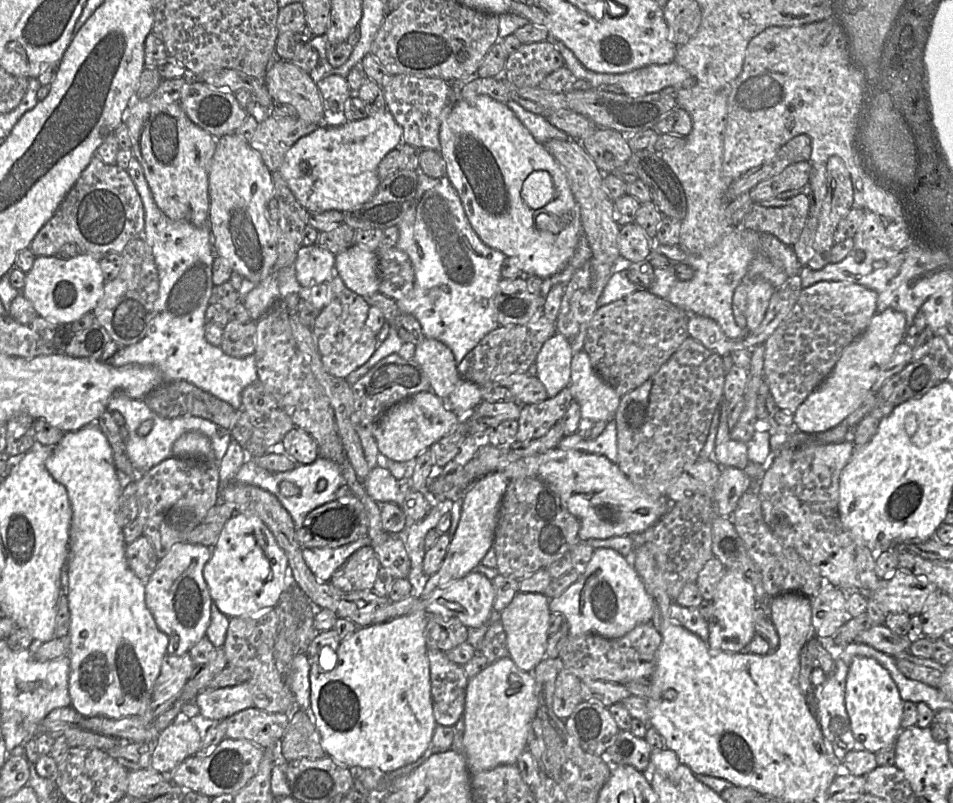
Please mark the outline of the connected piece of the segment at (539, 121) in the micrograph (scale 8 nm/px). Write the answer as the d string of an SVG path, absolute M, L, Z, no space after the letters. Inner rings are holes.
M510 99L506 105L538 143L545 145L551 139L572 140L568 134L553 126L545 117L525 110L516 101Z

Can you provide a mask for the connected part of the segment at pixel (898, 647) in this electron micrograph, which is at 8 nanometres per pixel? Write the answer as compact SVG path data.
M884 623L860 632L852 642L870 645L891 656L909 651L911 643L906 635L892 632Z

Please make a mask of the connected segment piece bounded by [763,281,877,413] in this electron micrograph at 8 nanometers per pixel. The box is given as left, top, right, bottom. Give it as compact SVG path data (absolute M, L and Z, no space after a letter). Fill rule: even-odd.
M821 281L803 288L791 312L763 343L763 379L778 408L794 413L835 366L844 348L859 337L876 313L877 293L862 285Z

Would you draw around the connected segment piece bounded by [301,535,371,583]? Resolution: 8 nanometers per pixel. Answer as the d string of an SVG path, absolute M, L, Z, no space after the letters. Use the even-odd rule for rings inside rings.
M368 535L337 548L302 549L302 557L318 583L329 583L334 572L360 548L371 544Z

